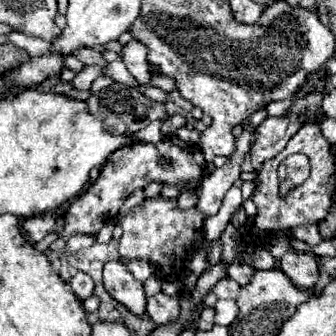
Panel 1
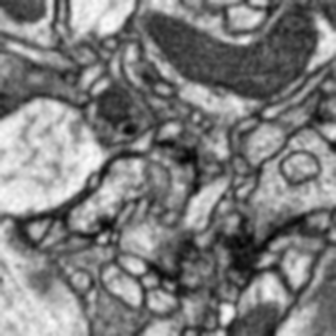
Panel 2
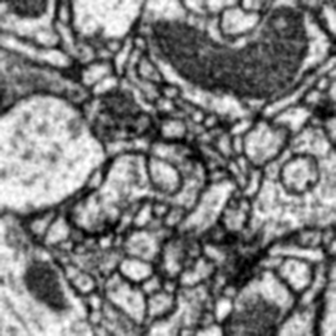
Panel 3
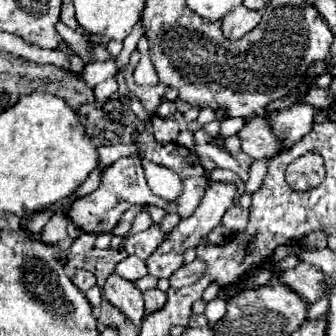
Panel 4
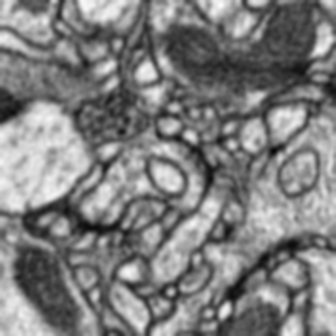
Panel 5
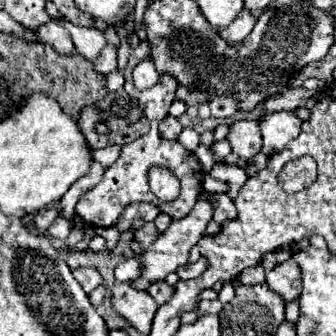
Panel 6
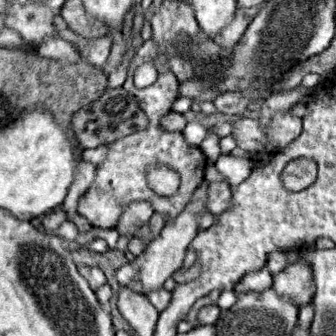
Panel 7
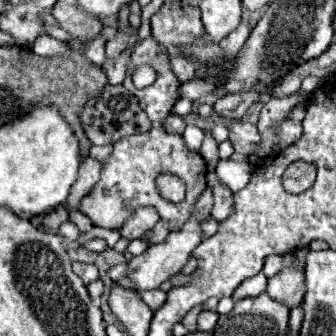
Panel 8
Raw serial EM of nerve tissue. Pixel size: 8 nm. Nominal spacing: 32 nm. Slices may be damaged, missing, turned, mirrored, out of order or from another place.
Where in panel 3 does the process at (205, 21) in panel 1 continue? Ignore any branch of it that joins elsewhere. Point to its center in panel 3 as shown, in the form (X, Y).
(234, 79)

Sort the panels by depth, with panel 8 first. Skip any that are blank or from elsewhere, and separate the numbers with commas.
8, 7, 6, 5, 4, 3, 2, 1

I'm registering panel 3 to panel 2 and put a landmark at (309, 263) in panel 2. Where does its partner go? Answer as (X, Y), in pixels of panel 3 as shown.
(309, 268)

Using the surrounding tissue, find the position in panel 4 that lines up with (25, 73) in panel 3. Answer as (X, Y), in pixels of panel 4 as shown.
(28, 73)

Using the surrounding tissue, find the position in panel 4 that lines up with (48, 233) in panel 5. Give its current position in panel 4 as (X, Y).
(45, 235)

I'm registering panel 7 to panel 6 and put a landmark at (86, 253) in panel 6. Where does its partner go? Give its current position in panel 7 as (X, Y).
(91, 254)

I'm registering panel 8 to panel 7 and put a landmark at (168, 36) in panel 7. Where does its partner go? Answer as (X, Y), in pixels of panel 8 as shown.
(169, 36)

